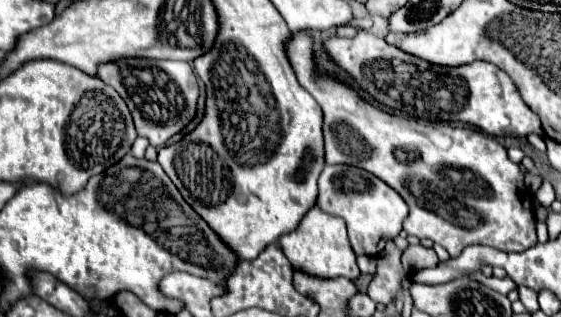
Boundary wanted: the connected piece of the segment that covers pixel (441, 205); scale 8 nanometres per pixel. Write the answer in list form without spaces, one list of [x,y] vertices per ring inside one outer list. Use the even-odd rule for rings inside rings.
[[[305,31],[293,33],[285,49],[297,81],[317,99],[323,109],[325,163],[345,163],[367,169],[393,187],[409,205],[409,217],[403,221],[403,229],[409,235],[439,243],[449,251],[451,257],[459,257],[467,245],[487,245],[499,251],[525,251],[537,243],[533,201],[525,187],[523,173],[517,163],[509,161],[505,147],[497,139],[469,127],[451,127],[447,123],[443,125],[385,113],[383,109],[365,101],[357,89],[335,75],[327,75],[315,65],[313,37]]]

